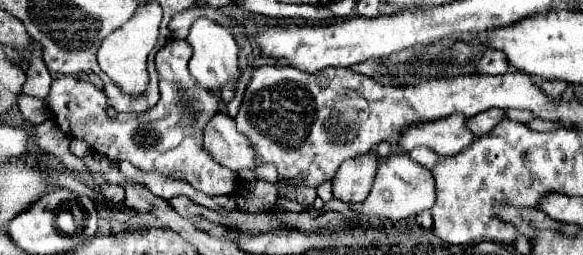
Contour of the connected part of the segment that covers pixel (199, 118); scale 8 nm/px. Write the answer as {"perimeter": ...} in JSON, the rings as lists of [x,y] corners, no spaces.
{"perimeter":[[[171,40],[157,52],[161,98],[145,112],[121,114],[109,104],[103,90],[71,76],[53,80],[47,104],[57,126],[69,138],[85,140],[91,150],[107,156],[111,162],[129,160],[139,170],[161,172],[167,176],[181,170],[193,188],[211,196],[231,196],[241,190],[241,178],[203,150],[203,128],[215,114],[219,114],[219,98],[211,90],[201,88],[189,74],[187,64],[191,54],[193,50],[187,40]]]}

